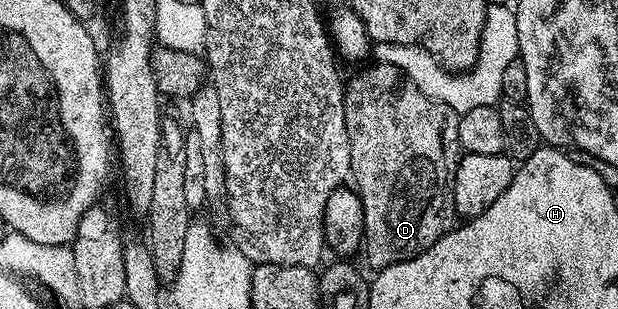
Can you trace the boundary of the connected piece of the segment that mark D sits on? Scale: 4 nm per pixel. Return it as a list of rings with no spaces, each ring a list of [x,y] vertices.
[[[370,63],[367,69],[360,70],[351,81],[349,78],[344,88],[350,171],[364,211],[364,253],[366,249],[366,261],[371,265],[371,270],[387,269],[420,255],[455,228],[454,180],[460,160],[460,114],[418,90],[405,74],[390,65]]]

